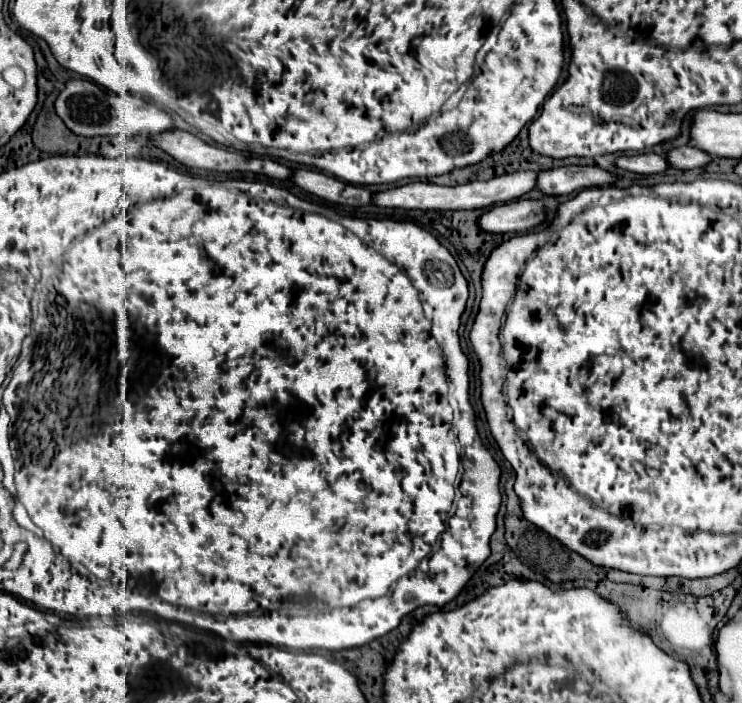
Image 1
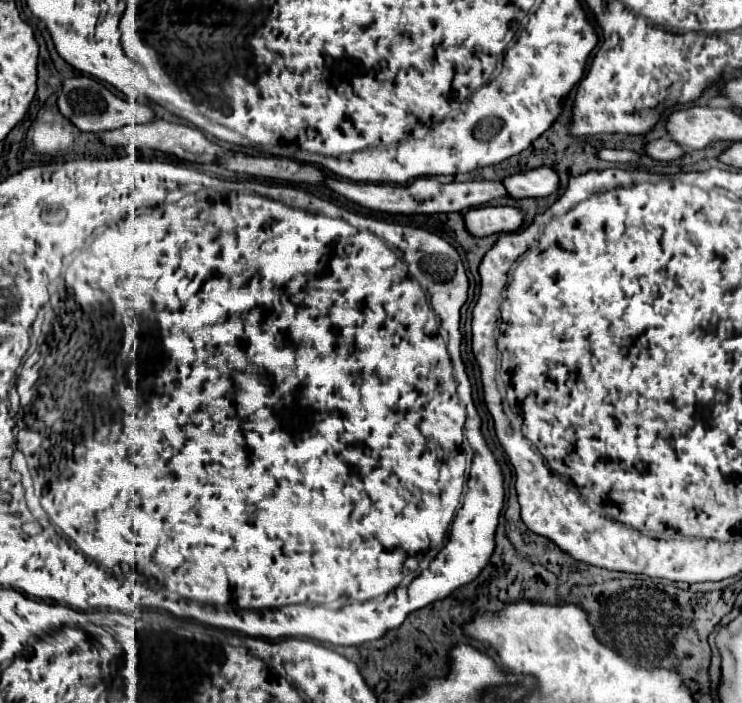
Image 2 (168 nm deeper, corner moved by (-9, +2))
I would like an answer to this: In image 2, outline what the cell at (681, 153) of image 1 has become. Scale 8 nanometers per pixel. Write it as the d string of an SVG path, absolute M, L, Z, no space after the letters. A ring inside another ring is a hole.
M662 137L662 139L648 141L644 145L644 153L652 159L658 159L658 161L672 161L672 159L678 159L682 155L682 149L672 139Z

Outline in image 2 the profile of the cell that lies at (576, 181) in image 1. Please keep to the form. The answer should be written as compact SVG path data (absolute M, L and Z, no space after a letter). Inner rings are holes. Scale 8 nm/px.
M538 167L526 173L514 173L502 179L508 197L526 199L526 197L548 197L558 187L558 175L550 167Z

